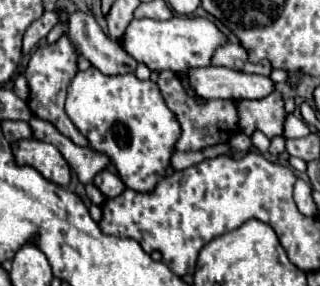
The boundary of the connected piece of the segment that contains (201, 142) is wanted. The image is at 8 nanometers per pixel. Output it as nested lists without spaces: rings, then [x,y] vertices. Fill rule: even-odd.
[[[163,70],[159,74],[157,84],[161,88],[161,94],[163,94],[167,106],[177,114],[177,118],[181,122],[181,128],[183,128],[181,138],[177,140],[177,150],[183,150],[183,152],[201,150],[201,148],[213,146],[217,142],[231,140],[235,134],[241,132],[239,114],[237,114],[237,102],[233,102],[233,100],[209,100],[207,104],[197,104],[197,102],[193,102],[193,98],[189,98],[185,94],[185,88],[183,88],[181,80],[171,70]]]

